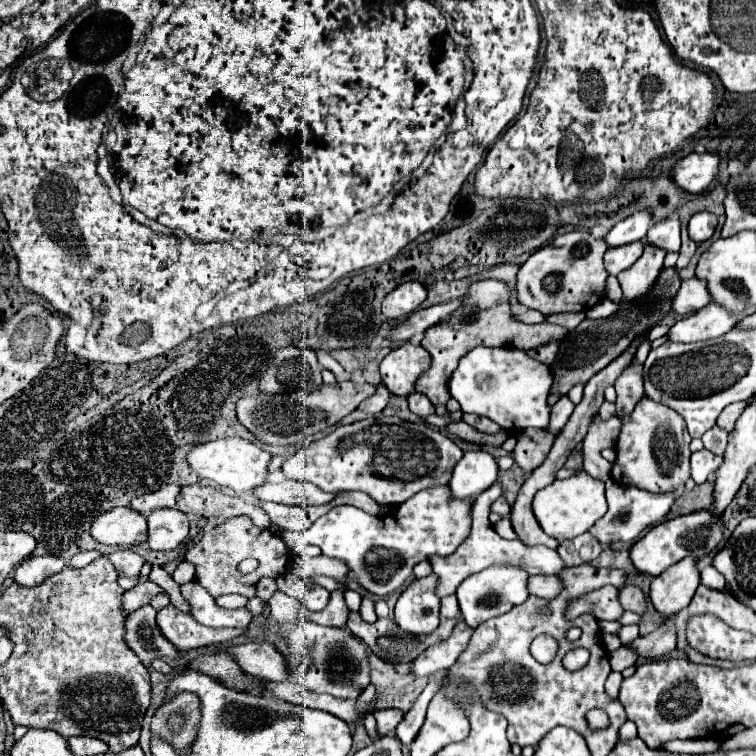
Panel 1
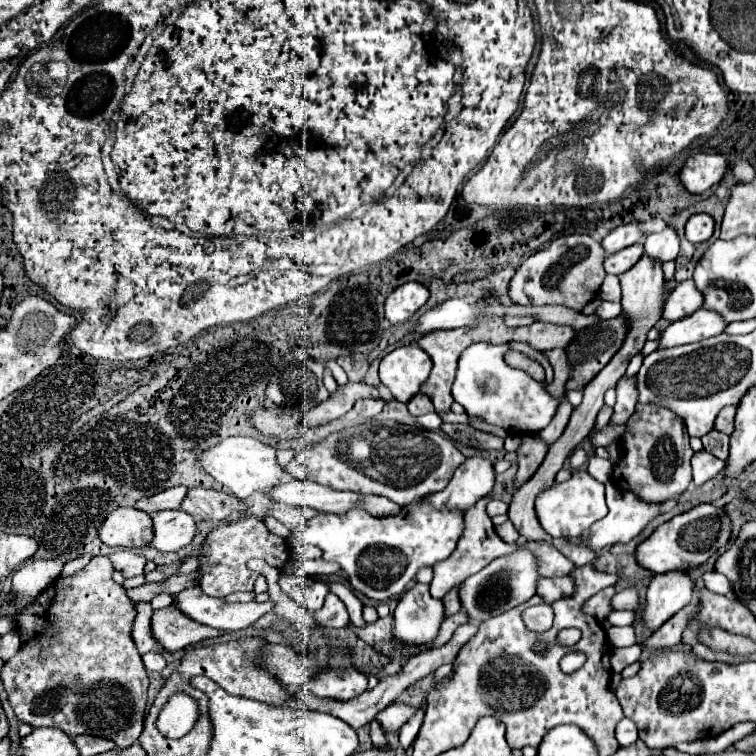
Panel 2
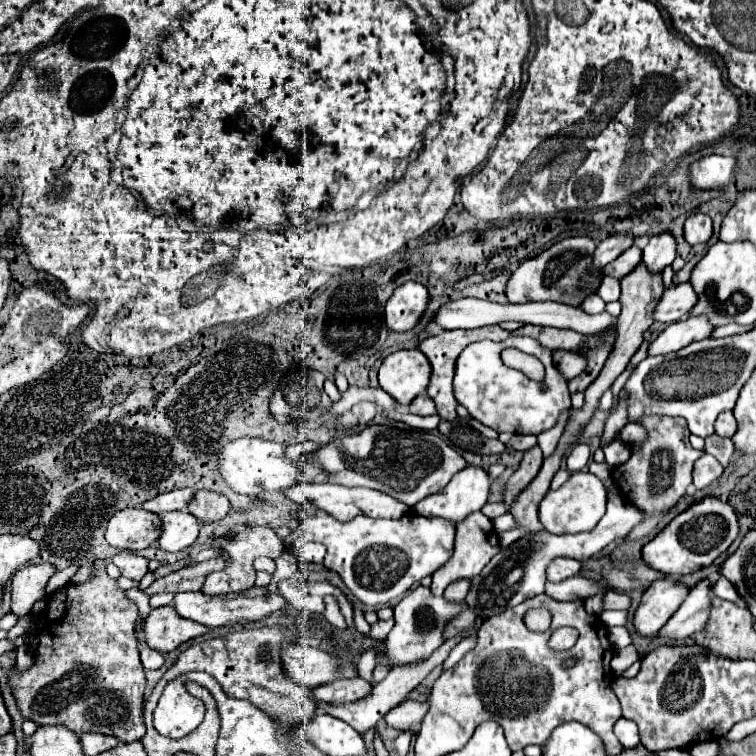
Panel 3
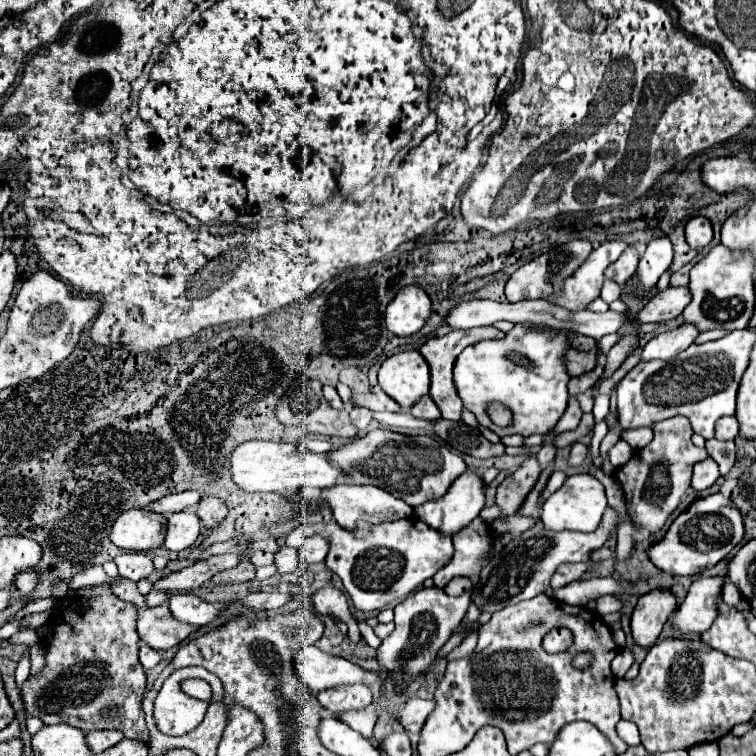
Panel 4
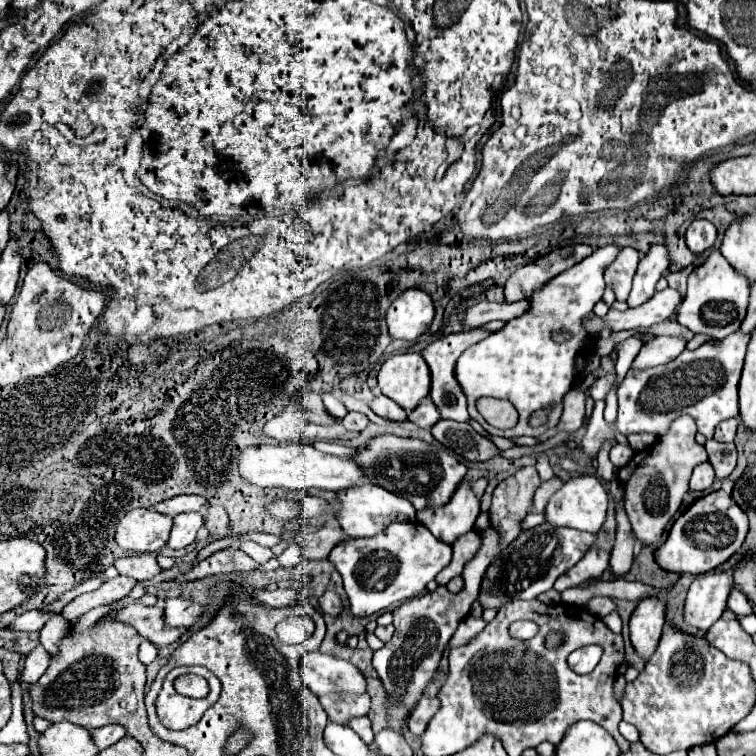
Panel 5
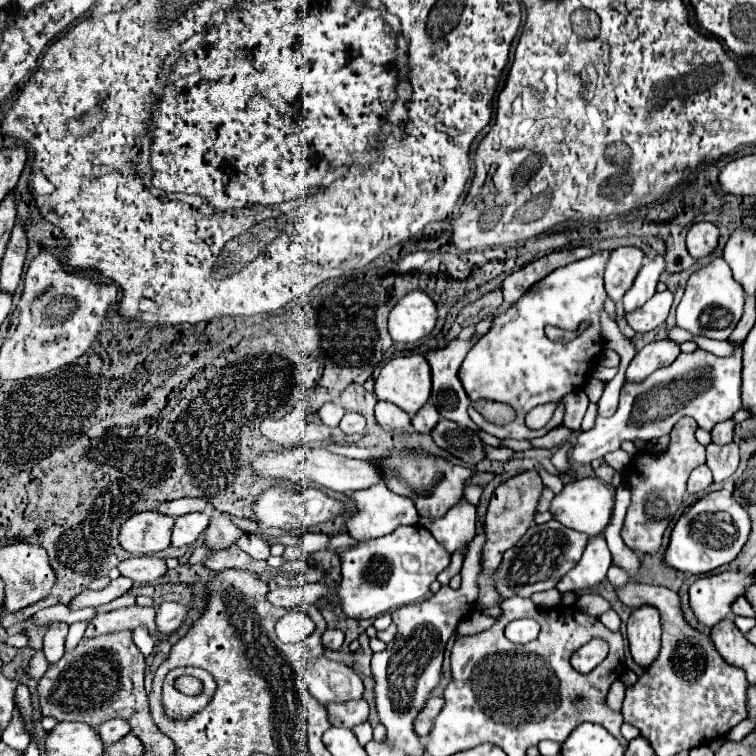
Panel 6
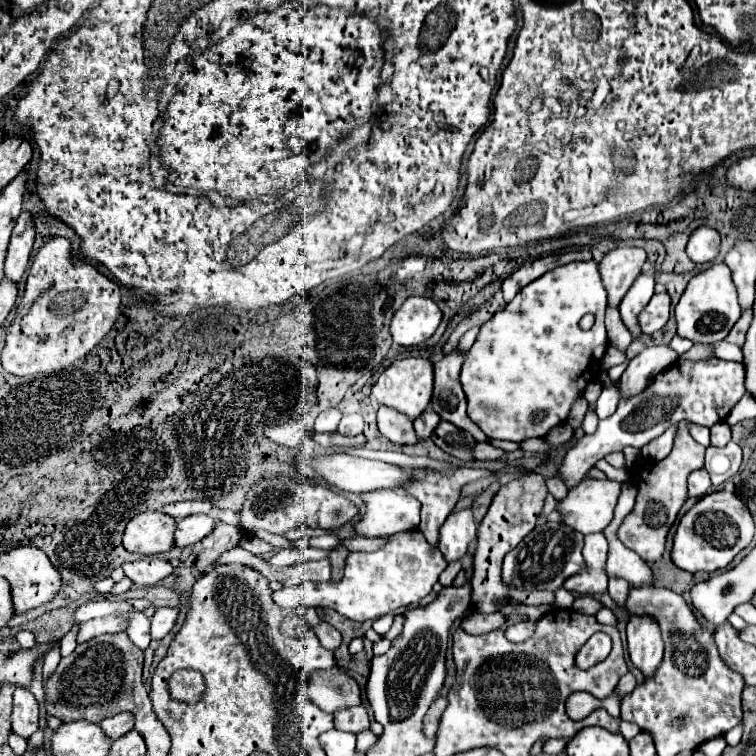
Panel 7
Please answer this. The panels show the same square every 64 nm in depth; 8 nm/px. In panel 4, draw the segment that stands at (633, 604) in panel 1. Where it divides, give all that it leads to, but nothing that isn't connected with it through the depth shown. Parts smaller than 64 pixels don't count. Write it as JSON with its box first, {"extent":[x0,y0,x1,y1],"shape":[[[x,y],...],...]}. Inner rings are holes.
{"extent":[598,596,622,614],"shape":[[[600,596],[598,600],[598,614],[608,614],[608,612],[618,612],[622,610],[622,600],[618,596]]]}

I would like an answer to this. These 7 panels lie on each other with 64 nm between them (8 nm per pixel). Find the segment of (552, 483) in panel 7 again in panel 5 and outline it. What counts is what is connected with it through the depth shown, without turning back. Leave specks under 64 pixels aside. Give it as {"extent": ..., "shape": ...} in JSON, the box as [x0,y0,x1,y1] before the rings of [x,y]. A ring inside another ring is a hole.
{"extent":[536,452,554,480],"shape":[[[544,452],[538,454],[538,458],[536,458],[536,470],[538,470],[538,474],[540,474],[542,480],[550,480],[554,476],[554,472],[552,472],[552,468],[548,464],[548,456]]]}

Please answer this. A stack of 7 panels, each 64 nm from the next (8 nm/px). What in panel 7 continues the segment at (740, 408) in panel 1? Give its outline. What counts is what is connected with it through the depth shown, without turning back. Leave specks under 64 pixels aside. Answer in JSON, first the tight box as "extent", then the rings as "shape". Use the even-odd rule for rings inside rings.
{"extent":[710,422,730,446],"shape":[[[718,422],[710,428],[710,434],[712,434],[712,446],[726,446],[730,442],[730,424]]]}

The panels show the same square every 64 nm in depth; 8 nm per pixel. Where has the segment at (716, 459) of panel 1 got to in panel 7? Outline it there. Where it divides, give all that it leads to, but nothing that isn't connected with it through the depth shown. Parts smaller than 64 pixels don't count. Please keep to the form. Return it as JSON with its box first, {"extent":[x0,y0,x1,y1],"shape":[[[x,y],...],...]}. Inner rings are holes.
{"extent":[688,468,712,498],"shape":[[[704,468],[694,470],[688,476],[688,496],[690,498],[702,498],[708,492],[710,486],[712,486],[710,484],[710,476],[708,476],[708,472]]]}

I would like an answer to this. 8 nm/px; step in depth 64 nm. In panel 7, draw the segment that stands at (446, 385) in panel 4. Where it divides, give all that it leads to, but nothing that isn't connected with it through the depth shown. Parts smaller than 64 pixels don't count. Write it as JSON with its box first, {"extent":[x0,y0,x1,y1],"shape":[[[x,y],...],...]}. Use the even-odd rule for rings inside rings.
{"extent":[432,348,488,442],"shape":[[[454,348],[450,354],[444,354],[438,362],[434,362],[434,394],[432,408],[442,420],[472,432],[478,442],[488,442],[486,434],[468,418],[466,414],[466,396],[462,392],[462,384],[458,380],[460,366],[464,362],[464,352]]]}

